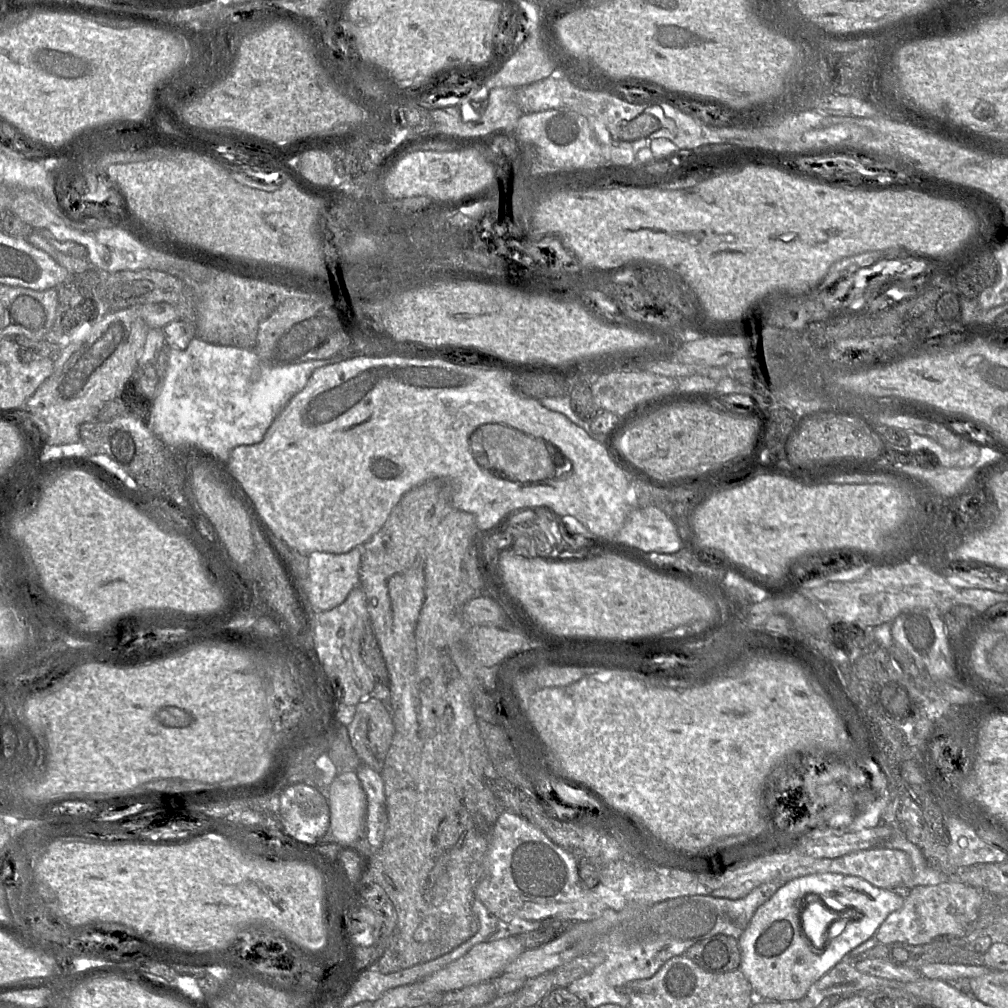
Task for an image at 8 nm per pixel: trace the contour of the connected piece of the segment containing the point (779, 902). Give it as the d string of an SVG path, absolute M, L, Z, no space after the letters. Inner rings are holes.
M839 873L811 874L793 879L762 904L755 911L747 928L737 939L741 950L740 971L749 981L756 998L771 1001L796 1001L807 996L811 986L835 965L850 956L850 952L863 942L873 938L885 919L894 911L903 907L905 903L904 891L893 891L876 887L868 881L851 875ZM812 898L821 898L829 908L834 911L843 910L846 907L854 907L856 912L861 913L858 921L847 921L844 929L835 936L826 950L811 945L801 926L798 918L802 917L808 902Z

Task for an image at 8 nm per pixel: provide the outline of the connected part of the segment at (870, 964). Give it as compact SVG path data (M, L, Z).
M875 958L854 962L854 967L862 973L882 979L901 982L916 982L922 975L917 969L894 964L888 960Z

